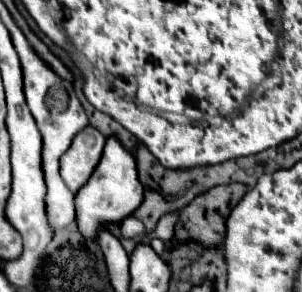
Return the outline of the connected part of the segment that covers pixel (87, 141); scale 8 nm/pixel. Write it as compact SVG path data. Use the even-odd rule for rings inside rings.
M85 126L71 142L71 148L61 156L61 176L71 192L77 192L93 174L101 152L105 146L105 136L93 128Z

